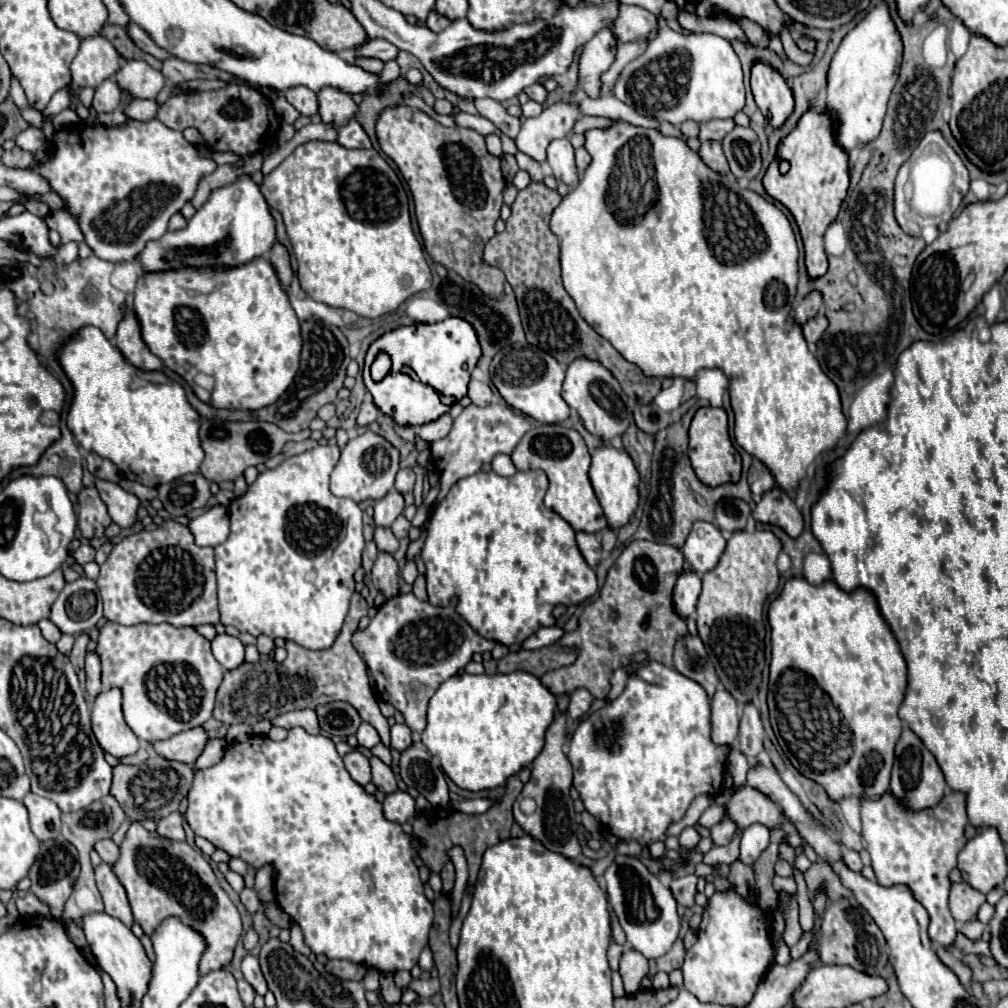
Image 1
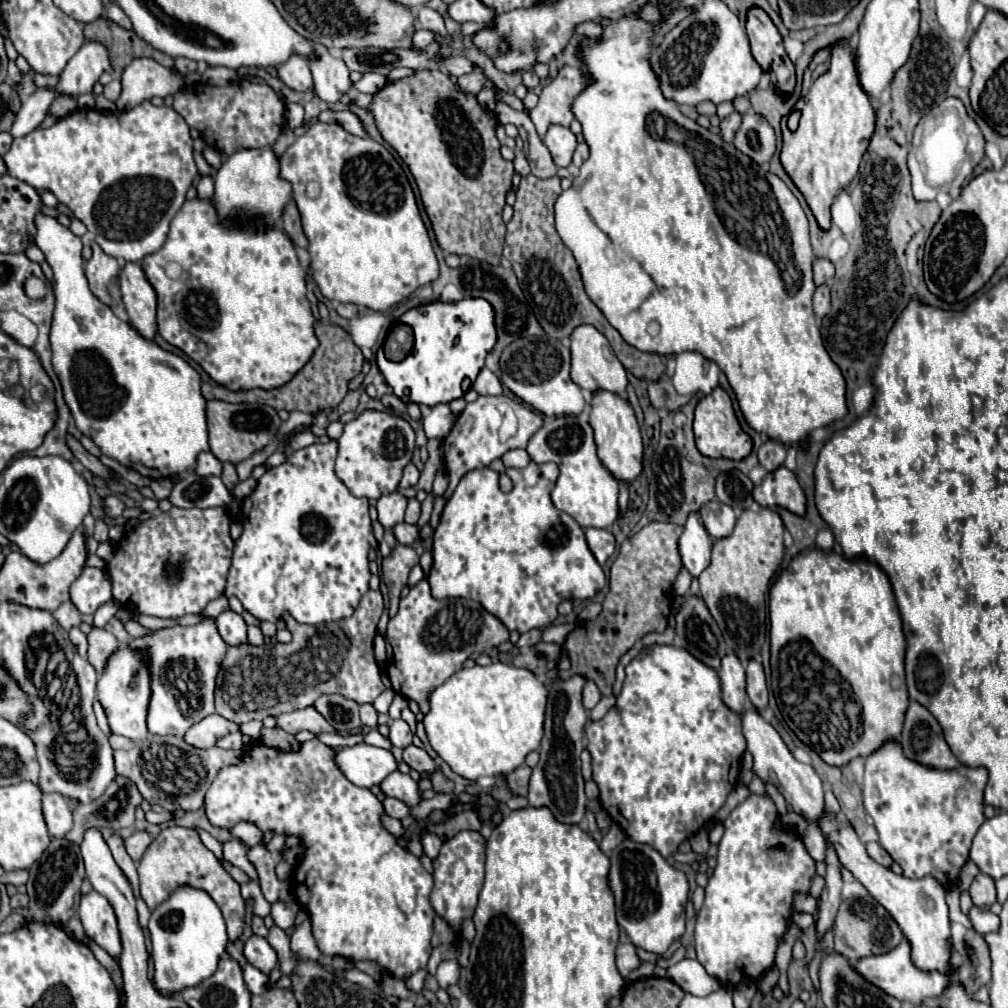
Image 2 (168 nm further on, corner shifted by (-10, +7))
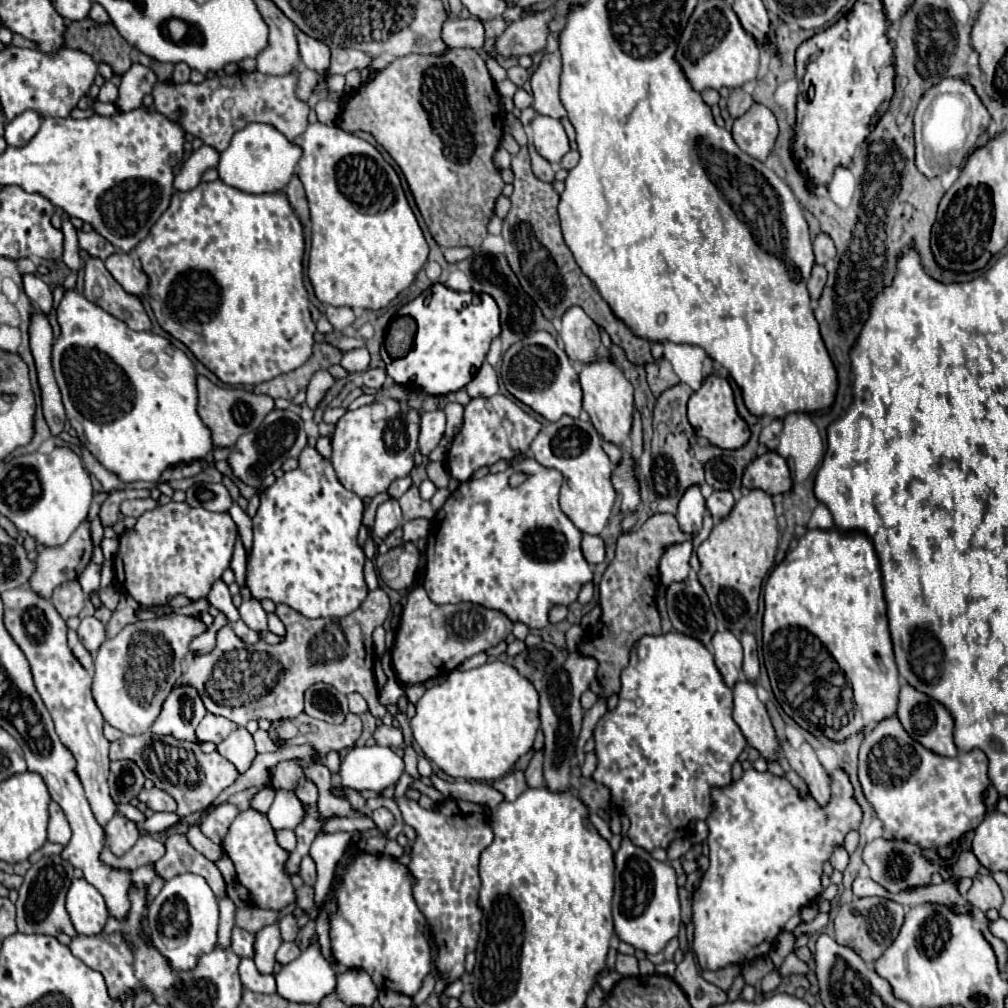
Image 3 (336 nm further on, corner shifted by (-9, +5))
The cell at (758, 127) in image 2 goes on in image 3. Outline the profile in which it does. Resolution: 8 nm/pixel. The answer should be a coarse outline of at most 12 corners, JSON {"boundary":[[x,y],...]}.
{"boundary":[[754,103],[734,119],[736,145],[766,161],[778,137],[772,111]]}

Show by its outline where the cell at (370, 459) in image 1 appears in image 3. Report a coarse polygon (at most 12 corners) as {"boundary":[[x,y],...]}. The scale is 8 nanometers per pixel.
{"boundary":[[396,399],[346,411],[330,461],[360,499],[410,475],[420,413]]}

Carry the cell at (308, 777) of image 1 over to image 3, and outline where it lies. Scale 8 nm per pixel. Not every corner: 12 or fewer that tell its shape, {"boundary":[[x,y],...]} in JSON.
{"boundary":[[364,853],[336,867],[334,957],[414,997],[432,971],[414,877]]}

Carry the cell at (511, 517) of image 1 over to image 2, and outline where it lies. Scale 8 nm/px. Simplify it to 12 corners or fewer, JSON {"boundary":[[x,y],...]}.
{"boundary":[[557,465],[465,473],[433,535],[435,599],[545,629],[607,579],[551,501]]}

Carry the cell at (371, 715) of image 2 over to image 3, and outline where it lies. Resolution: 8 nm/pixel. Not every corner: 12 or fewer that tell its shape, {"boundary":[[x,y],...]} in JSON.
{"boundary":[[360,693],[348,695],[350,711],[362,715],[368,709]]}

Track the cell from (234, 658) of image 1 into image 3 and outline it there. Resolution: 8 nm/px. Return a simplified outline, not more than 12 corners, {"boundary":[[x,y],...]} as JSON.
{"boundary":[[222,579],[212,585],[208,599],[228,615],[232,623],[240,619],[232,605],[228,585]]}

